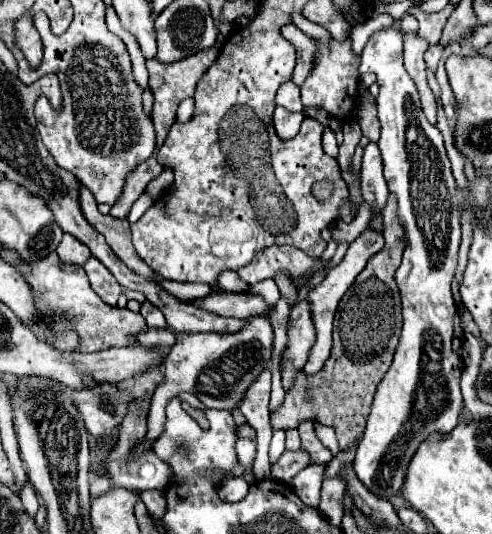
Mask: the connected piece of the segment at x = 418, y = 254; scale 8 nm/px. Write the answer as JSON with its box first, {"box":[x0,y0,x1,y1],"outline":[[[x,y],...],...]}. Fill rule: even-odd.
{"box":[353,29,463,499],"outline":[[[383,29],[371,35],[369,43],[365,45],[361,53],[361,65],[359,65],[359,73],[367,73],[367,71],[377,73],[377,83],[381,89],[377,97],[381,139],[377,145],[381,149],[381,157],[385,163],[385,179],[389,185],[389,193],[397,197],[397,217],[405,231],[407,247],[403,253],[403,263],[395,273],[395,281],[399,285],[401,303],[403,303],[403,331],[401,331],[399,347],[395,351],[395,359],[389,371],[385,373],[385,377],[381,379],[381,383],[377,385],[377,393],[373,399],[371,413],[367,417],[365,435],[359,443],[359,449],[353,461],[353,469],[369,491],[373,491],[377,497],[389,499],[391,495],[401,491],[407,463],[411,455],[415,453],[415,449],[419,447],[419,443],[425,441],[427,435],[433,431],[449,433],[457,425],[461,415],[463,395],[459,389],[459,377],[461,377],[463,361],[453,351],[457,309],[451,297],[451,279],[457,267],[461,225],[459,225],[457,189],[455,189],[455,179],[451,175],[451,163],[443,147],[443,135],[423,115],[417,87],[403,67],[403,37],[399,29]],[[409,127],[415,127],[419,131],[417,139],[407,137]]]}

